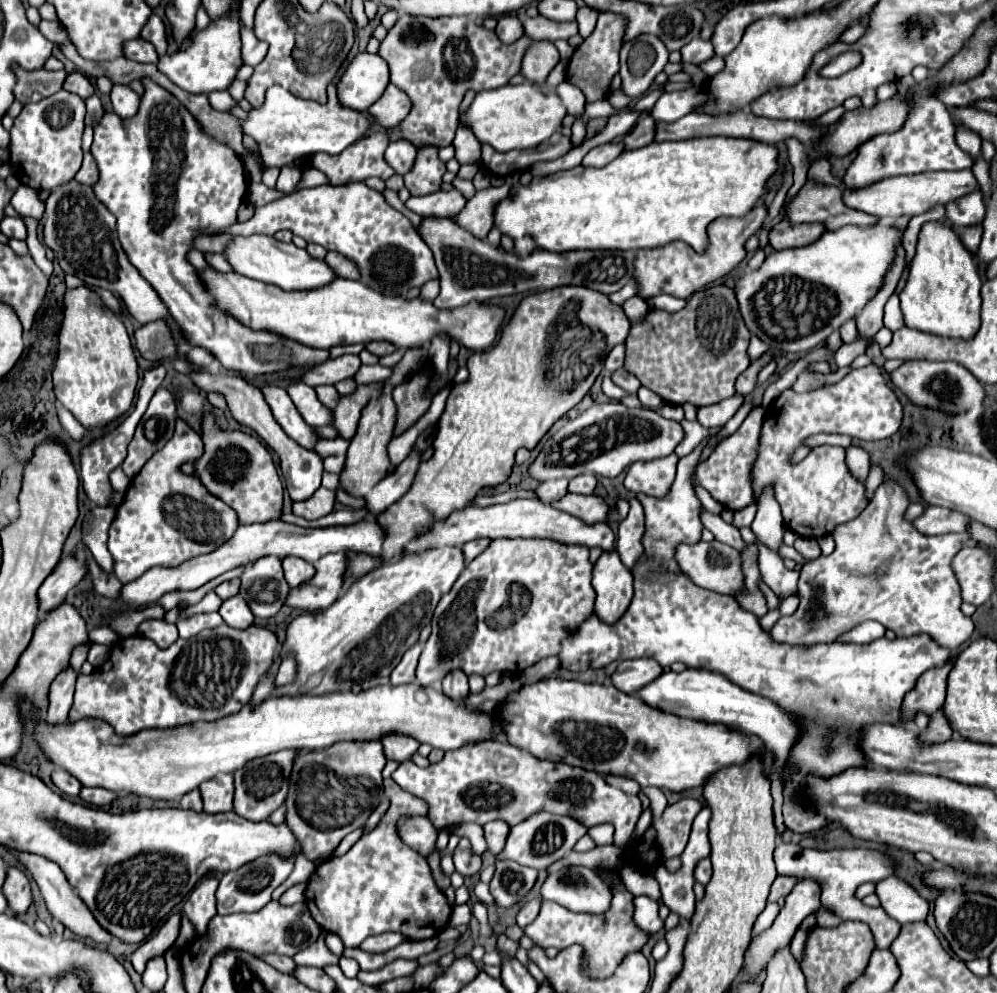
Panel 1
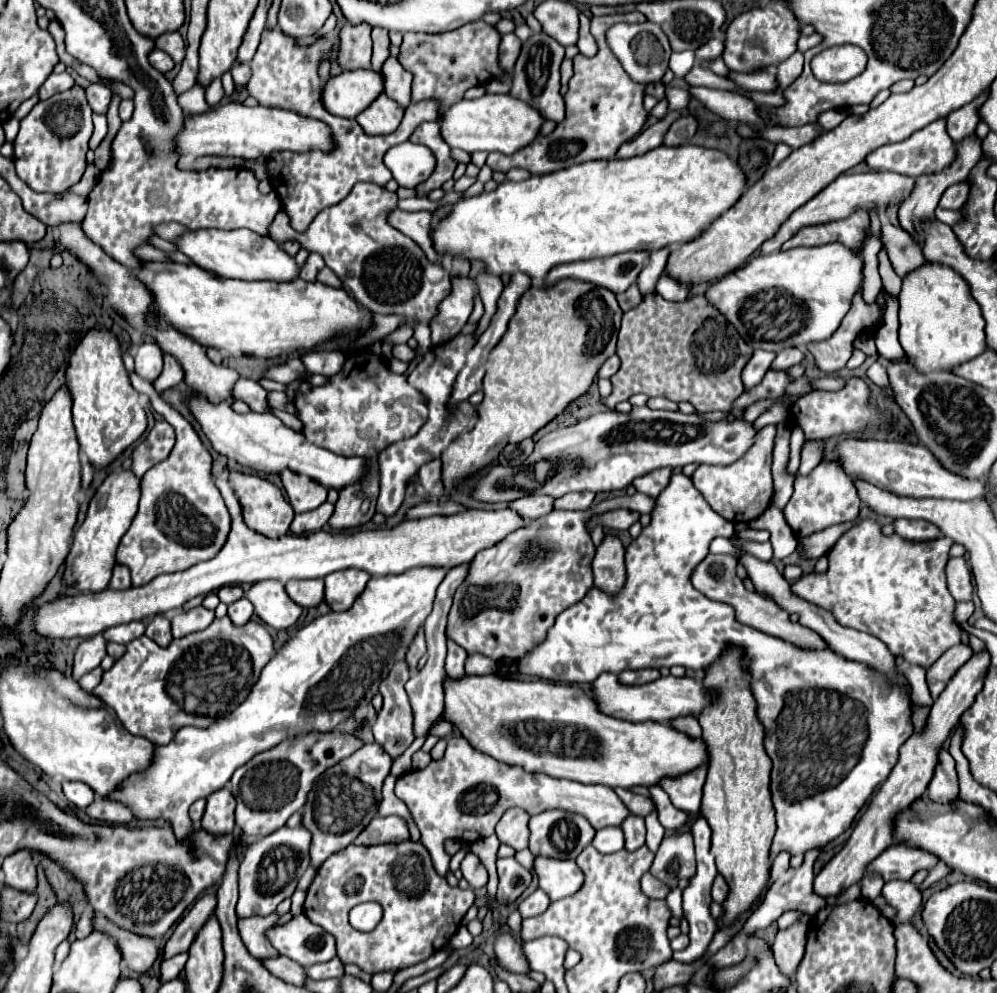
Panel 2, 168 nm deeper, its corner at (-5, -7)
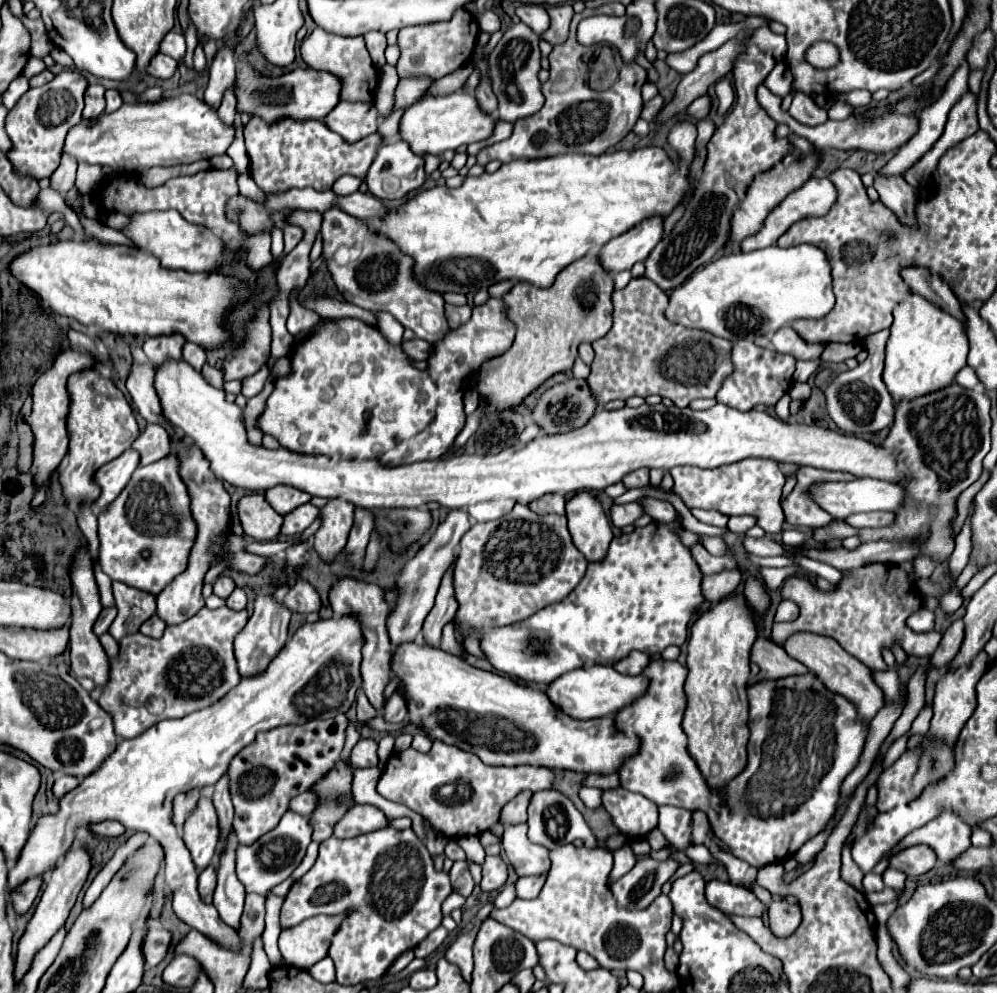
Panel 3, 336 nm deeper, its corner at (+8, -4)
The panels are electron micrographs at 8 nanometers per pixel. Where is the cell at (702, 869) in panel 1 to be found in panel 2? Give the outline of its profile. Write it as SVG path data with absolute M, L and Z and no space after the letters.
M718 874L716 880L714 880L714 886L712 886L712 900L718 902L718 904L722 904L722 902L726 900L726 896L728 896L728 884L726 884L726 880Z

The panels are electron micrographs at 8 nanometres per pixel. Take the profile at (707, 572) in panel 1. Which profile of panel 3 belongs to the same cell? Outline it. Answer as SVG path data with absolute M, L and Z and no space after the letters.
M799 631L783 641L783 649L787 651L789 657L801 661L809 671L817 673L825 681L825 687L851 699L857 705L863 721L871 721L873 715L877 715L877 711L883 707L881 689L873 683L869 667L865 667L859 659L849 655L835 639L825 637L825 635L817 635L817 633L809 633L809 631Z

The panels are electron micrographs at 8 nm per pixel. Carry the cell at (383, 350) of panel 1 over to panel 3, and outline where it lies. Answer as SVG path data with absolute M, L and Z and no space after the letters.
M413 337L411 341L403 341L401 343L401 349L403 353L409 357L409 359L415 359L415 361L425 361L429 357L429 351L431 351L431 345L423 339L417 339Z

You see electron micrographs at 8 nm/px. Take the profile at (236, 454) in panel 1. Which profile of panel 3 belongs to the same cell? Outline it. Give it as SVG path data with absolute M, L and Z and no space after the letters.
M251 493L237 503L239 521L247 537L257 541L271 541L279 535L283 517L273 511L263 493Z

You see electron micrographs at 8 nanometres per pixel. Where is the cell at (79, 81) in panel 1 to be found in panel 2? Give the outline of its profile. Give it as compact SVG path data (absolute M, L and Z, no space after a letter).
M92 84L86 88L86 96L88 96L88 102L96 114L106 114L110 100L112 100L112 92L106 86Z

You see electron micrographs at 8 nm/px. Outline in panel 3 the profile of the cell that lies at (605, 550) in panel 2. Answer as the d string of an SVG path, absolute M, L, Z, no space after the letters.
M589 491L577 493L567 501L567 519L573 543L583 553L583 557L589 563L603 559L607 555L613 533L597 497Z

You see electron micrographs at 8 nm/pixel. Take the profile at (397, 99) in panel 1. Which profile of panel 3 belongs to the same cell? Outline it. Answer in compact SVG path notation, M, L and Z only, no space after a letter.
M341 101L329 115L325 115L325 125L339 133L345 141L353 143L377 131L379 115L373 103L349 103Z

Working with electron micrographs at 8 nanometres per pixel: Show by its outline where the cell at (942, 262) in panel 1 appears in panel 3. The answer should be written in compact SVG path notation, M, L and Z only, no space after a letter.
M909 293L909 299L897 303L893 317L883 371L883 381L893 399L913 399L953 383L955 373L965 367L969 355L965 325L947 311L941 311L941 307L933 307L933 303L917 293Z

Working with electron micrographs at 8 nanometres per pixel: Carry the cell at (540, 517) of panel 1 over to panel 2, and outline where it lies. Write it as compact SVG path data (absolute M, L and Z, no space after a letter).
M216 478L218 490L226 502L226 508L232 518L232 528L226 540L226 546L208 562L198 562L196 566L178 572L162 574L140 588L130 590L110 590L78 596L56 598L46 604L32 606L28 616L32 616L32 628L44 638L90 638L102 630L108 630L116 624L126 624L130 620L144 620L154 614L166 614L182 608L188 600L198 594L210 594L216 588L228 584L254 584L260 580L280 580L288 582L290 578L324 578L336 570L358 568L366 570L372 576L402 574L410 568L434 566L434 568L454 568L468 564L474 554L484 548L494 546L506 538L506 534L526 526L518 514L512 510L464 510L452 516L430 516L420 520L404 520L392 530L366 530L356 534L334 534L334 532L314 532L314 534L286 534L278 540L270 540L264 534L248 528L242 520L240 504L234 496L226 478Z

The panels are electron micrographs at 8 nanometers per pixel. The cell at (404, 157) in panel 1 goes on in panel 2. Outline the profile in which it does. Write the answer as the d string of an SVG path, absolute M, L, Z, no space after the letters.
M402 142L390 148L384 156L394 180L404 188L414 188L422 184L436 168L436 158L426 146Z

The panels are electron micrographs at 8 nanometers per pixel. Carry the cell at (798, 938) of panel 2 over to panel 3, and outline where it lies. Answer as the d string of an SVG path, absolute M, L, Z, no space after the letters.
M773 901L767 909L769 913L769 929L777 937L793 935L793 931L801 923L801 911L799 905L787 905L783 901Z

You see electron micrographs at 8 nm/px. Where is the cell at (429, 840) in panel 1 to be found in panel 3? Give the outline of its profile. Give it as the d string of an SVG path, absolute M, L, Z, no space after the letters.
M355 805L347 811L347 815L335 825L335 837L349 839L357 835L365 835L371 831L379 831L387 827L385 813L375 805Z

